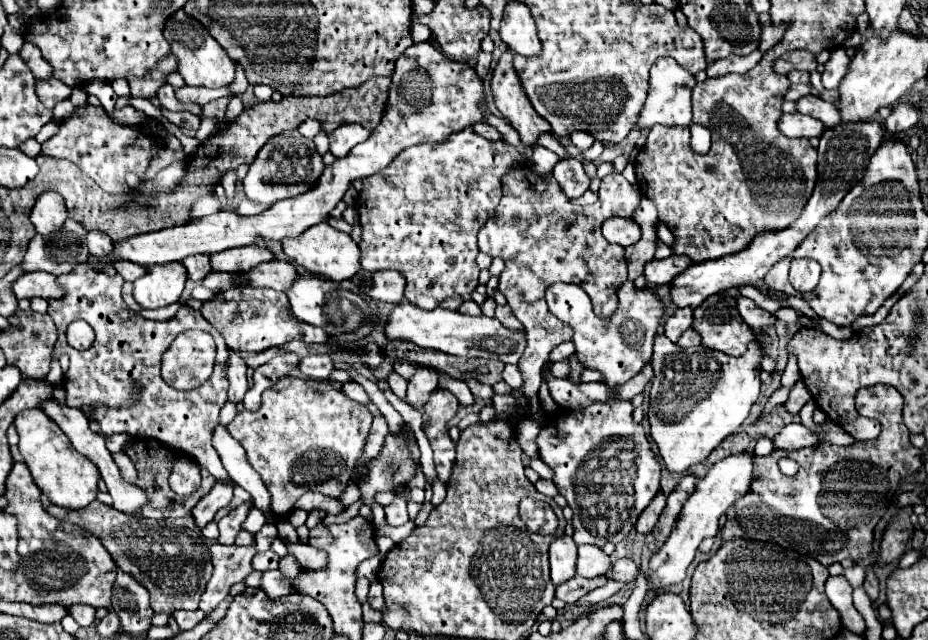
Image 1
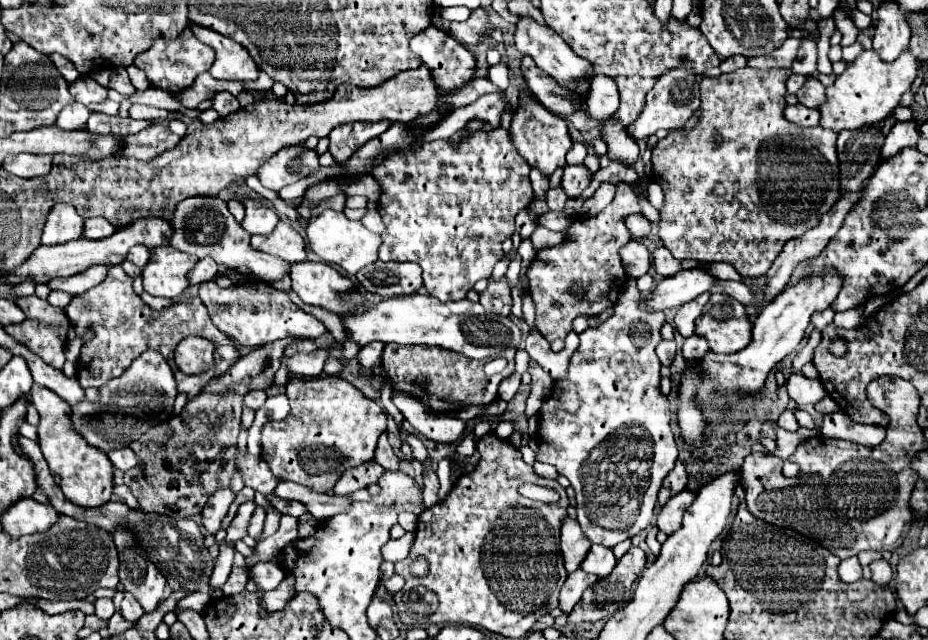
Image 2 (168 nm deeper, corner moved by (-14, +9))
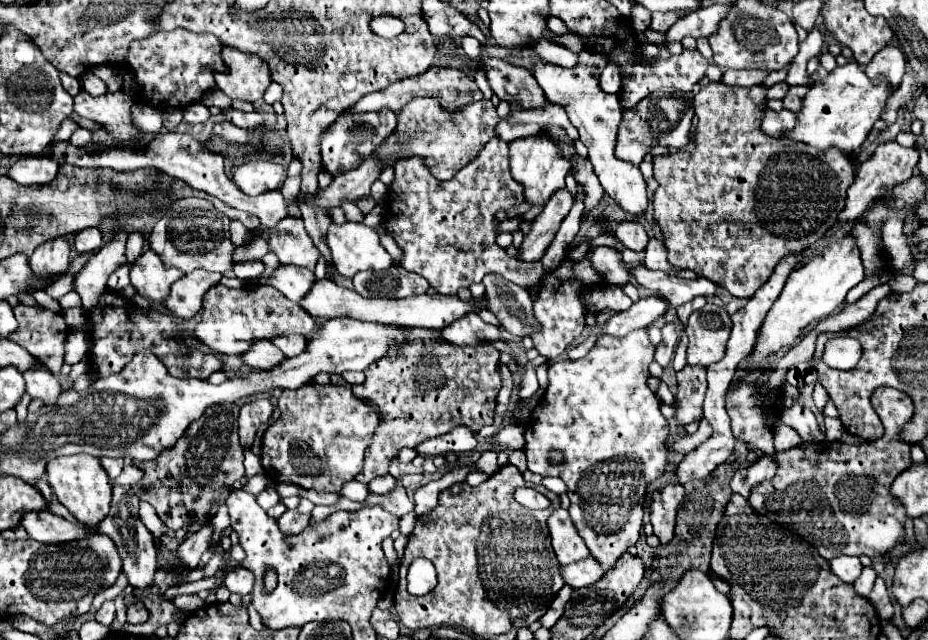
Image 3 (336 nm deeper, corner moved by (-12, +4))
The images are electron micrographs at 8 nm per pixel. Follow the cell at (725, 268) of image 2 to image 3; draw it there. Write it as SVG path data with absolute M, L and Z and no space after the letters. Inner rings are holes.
M649 240L647 248L645 248L645 266L649 270L661 270L665 274L673 274L677 278L695 278L697 274L691 272L691 270L679 270L675 266L671 266L667 262L667 250L665 246L659 242L659 240Z

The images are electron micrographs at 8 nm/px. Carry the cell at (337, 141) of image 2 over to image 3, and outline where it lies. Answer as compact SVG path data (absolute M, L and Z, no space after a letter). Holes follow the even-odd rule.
M389 110L369 112L369 114L359 114L359 116L351 116L351 114L339 116L335 120L335 124L331 124L331 128L321 138L321 160L323 160L325 170L329 170L335 176L355 170L365 160L365 150L371 152L387 136L385 118L381 118L381 116L391 116L391 132L393 132L397 126L397 116Z

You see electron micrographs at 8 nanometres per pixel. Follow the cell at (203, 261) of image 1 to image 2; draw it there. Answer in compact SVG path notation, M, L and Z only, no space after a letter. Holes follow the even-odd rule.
M209 257L201 259L199 265L195 265L189 273L187 273L187 279L189 279L189 285L199 285L199 283L205 283L205 281L211 281L215 279L215 275L219 273L215 261L211 261Z

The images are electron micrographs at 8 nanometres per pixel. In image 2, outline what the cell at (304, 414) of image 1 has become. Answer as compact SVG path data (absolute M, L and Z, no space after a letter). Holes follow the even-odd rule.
M337 375L313 377L311 381L307 381L305 377L293 377L287 383L287 399L291 403L291 413L283 421L269 421L263 427L261 437L261 457L263 461L267 461L275 477L279 477L281 481L305 485L317 493L327 493L335 487L335 483L347 469L373 459L377 441L387 429L387 417L373 399L367 399L349 381Z

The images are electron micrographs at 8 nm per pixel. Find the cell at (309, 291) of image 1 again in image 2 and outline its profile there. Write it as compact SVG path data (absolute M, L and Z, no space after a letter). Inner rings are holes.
M293 263L289 279L293 291L305 303L325 307L337 315L353 311L361 301L353 283L327 263Z

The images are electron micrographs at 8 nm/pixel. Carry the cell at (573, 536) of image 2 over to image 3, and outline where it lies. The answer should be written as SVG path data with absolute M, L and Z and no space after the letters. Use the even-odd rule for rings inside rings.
M557 508L551 518L547 520L549 532L551 532L551 544L557 554L557 560L561 566L579 562L589 556L589 550L583 542L583 538L577 534L577 528L573 526L569 512L563 508Z

